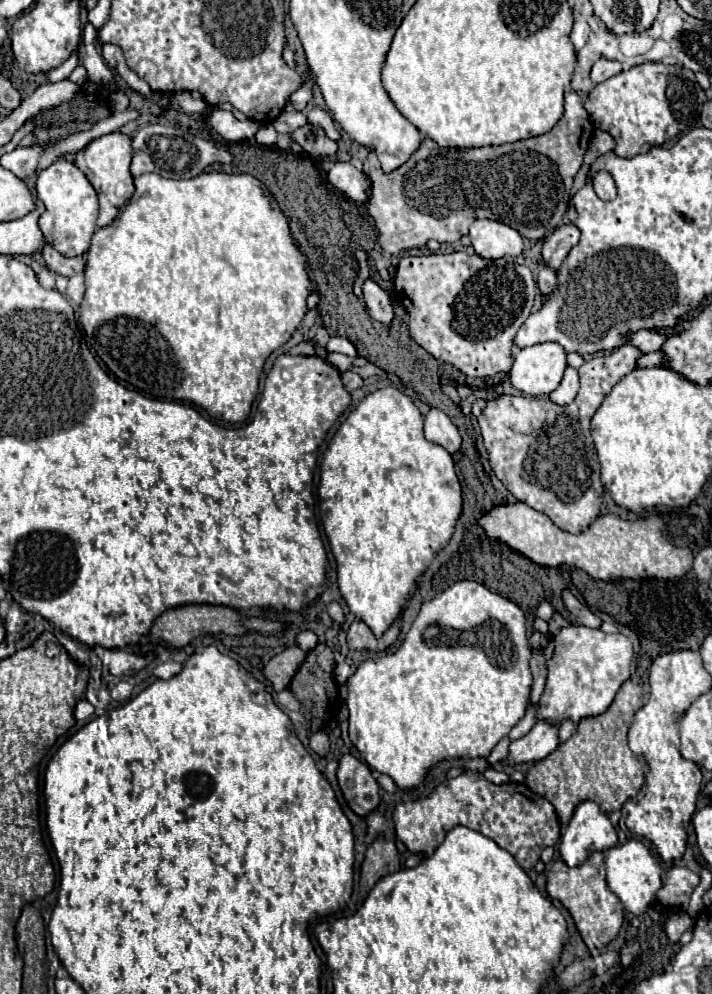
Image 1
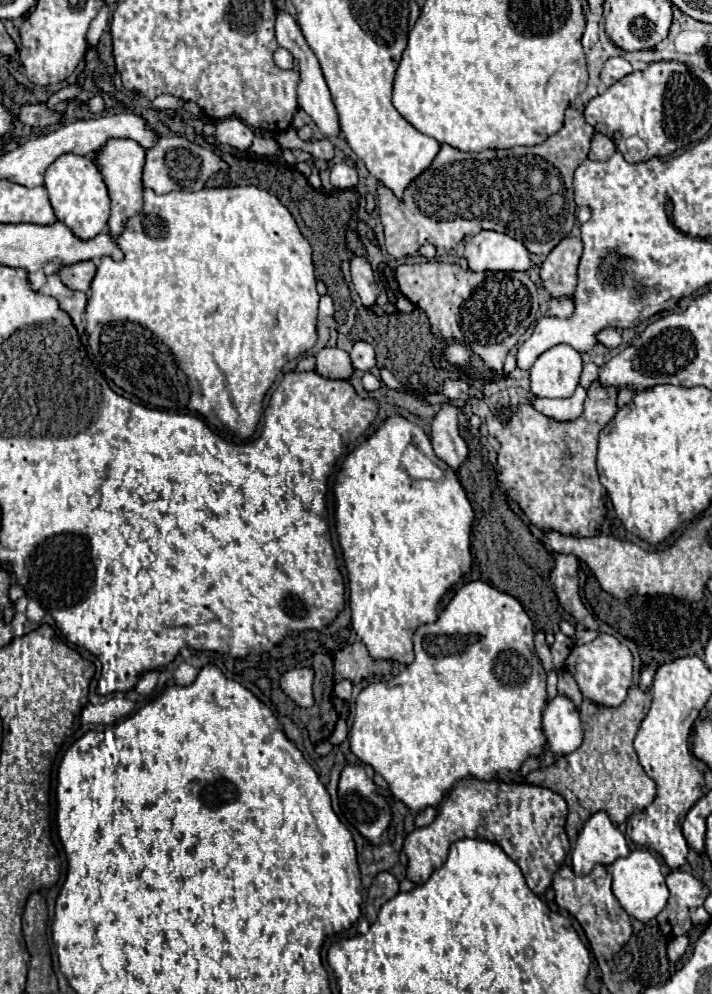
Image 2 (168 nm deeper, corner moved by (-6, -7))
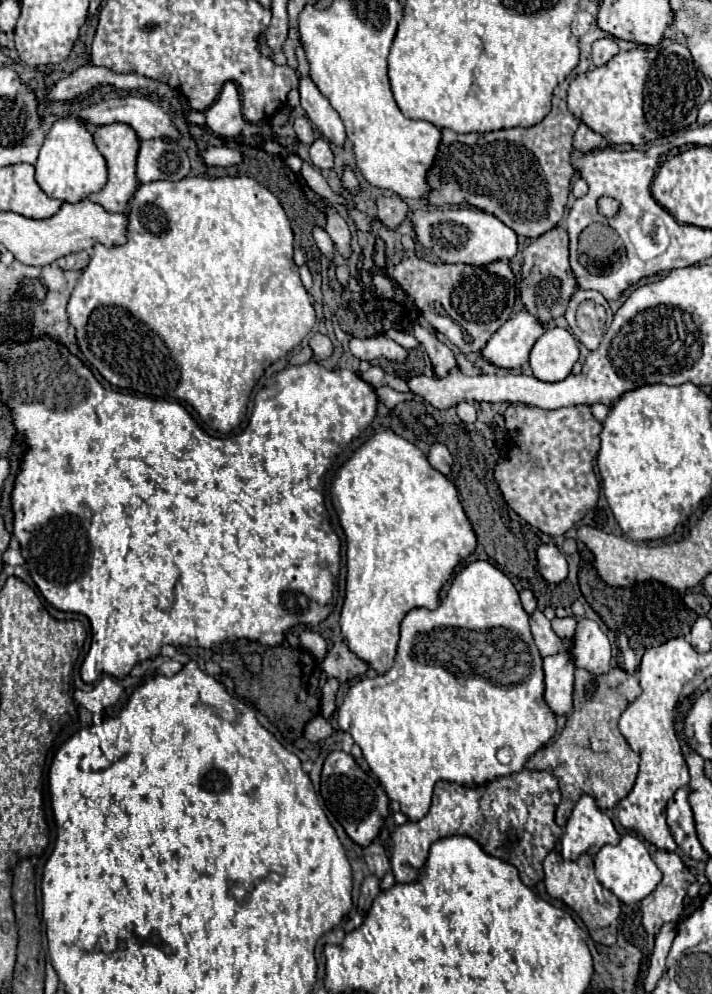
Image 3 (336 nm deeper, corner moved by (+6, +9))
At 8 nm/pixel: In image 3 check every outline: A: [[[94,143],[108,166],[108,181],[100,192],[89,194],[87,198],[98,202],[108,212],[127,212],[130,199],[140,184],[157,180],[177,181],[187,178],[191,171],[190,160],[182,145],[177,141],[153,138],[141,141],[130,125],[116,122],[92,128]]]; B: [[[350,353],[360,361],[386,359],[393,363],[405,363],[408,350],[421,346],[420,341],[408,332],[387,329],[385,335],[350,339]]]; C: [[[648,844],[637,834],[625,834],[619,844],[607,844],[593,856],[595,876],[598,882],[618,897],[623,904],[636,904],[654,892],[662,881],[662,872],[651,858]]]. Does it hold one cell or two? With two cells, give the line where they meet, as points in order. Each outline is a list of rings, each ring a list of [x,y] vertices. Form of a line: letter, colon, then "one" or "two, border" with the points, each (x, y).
A: two, border (141, 141), (136, 156), (136, 177), (140, 183)
B: two, border (385, 335), (397, 343), (408, 349)
C: one

